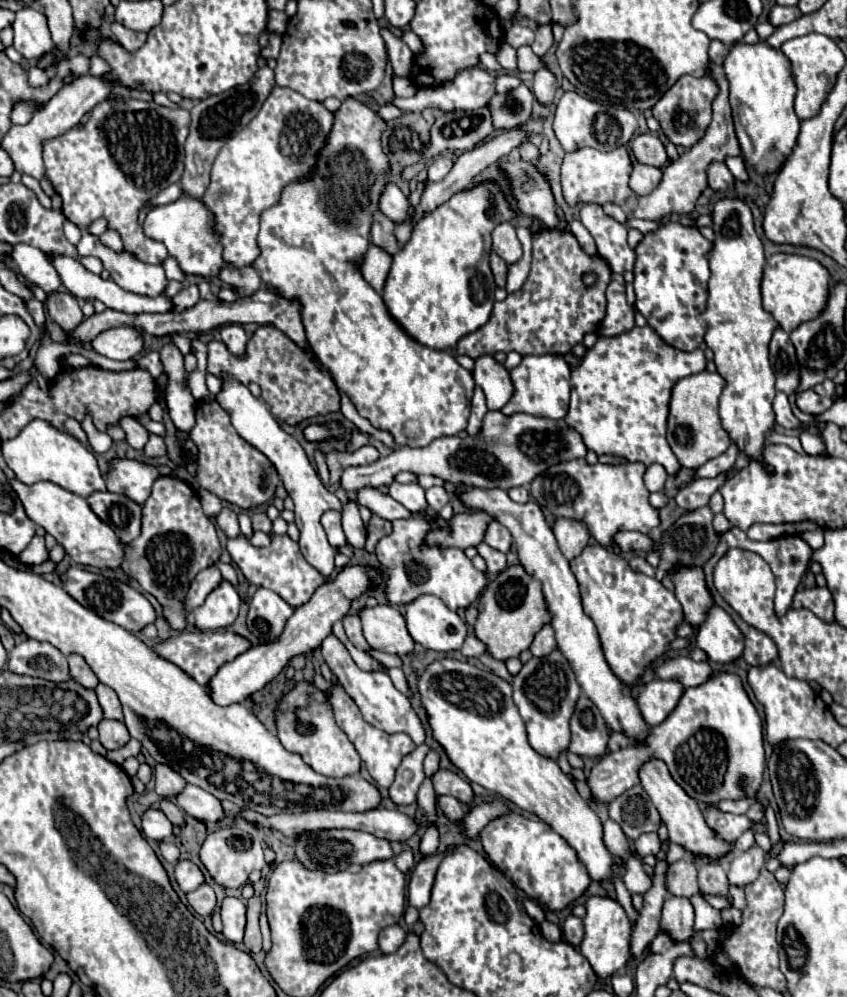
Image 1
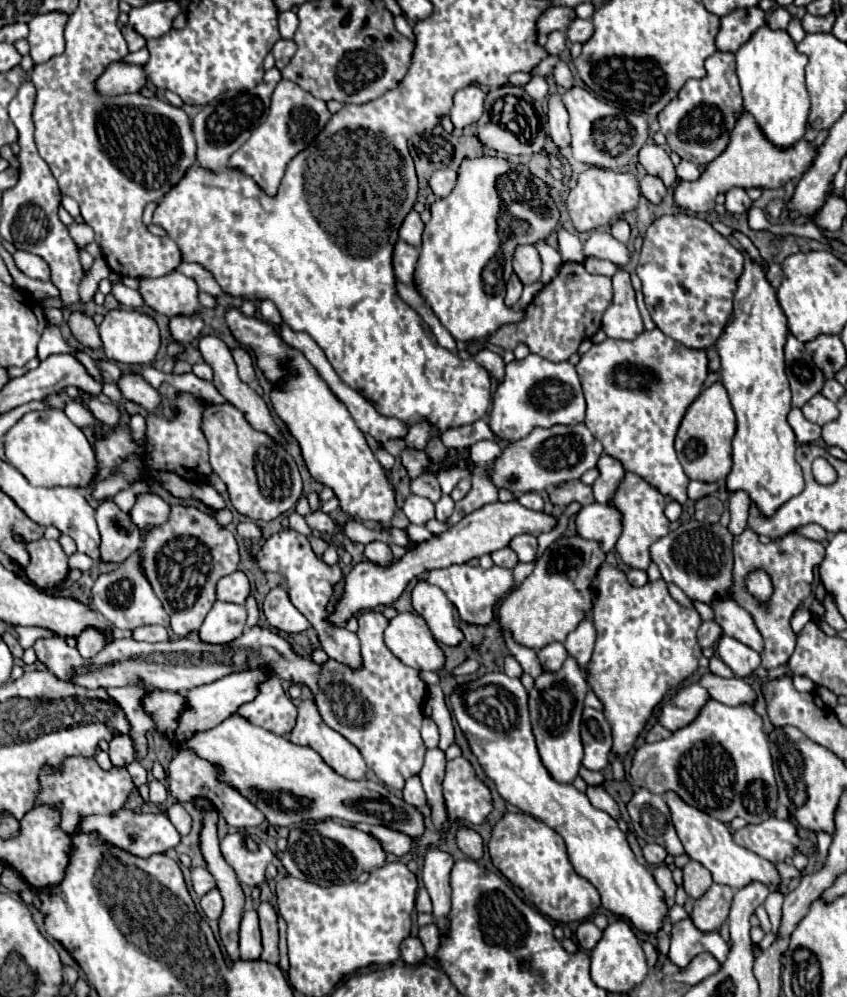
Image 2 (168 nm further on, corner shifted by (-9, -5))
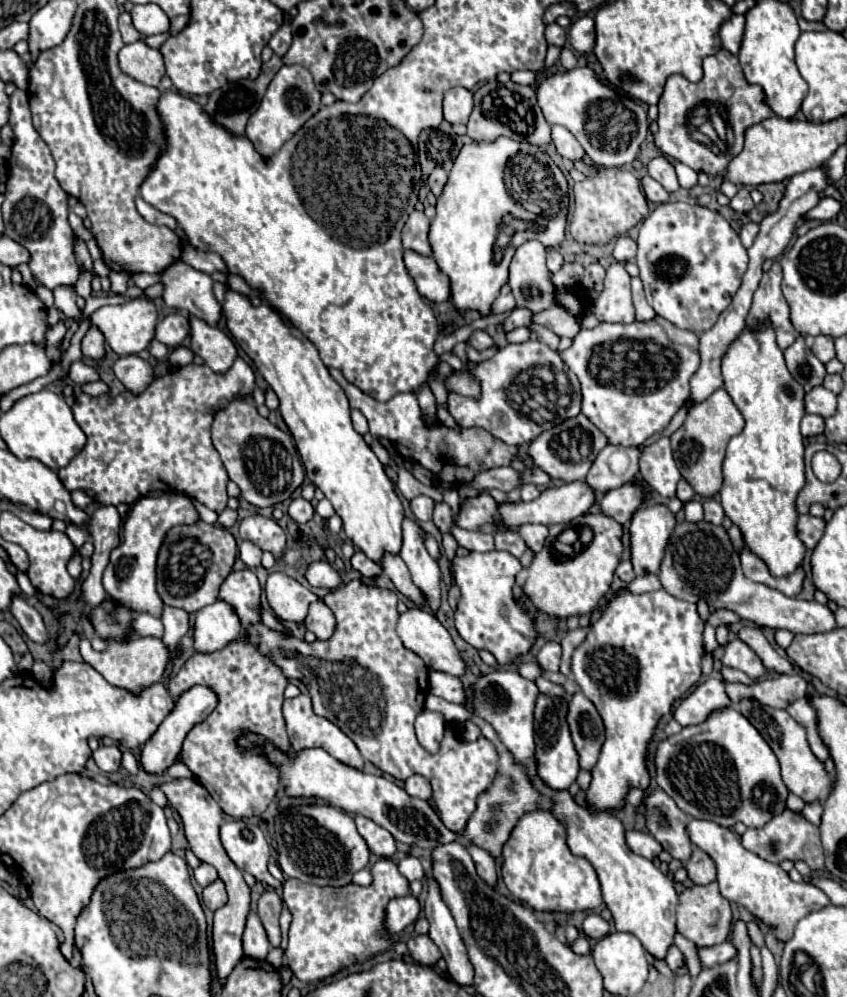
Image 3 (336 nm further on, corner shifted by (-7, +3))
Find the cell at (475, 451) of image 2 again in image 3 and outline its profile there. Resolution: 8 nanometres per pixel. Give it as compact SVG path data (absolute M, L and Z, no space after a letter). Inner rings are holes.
M480 492L478 496L464 498L460 502L460 512L454 520L456 526L466 530L482 530L482 532L498 532L498 528L490 528L490 516L494 516L496 500L488 492Z

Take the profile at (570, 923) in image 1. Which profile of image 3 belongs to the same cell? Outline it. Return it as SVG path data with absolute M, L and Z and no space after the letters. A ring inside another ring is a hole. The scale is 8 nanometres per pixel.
M588 914L582 922L582 932L588 936L588 938L594 938L594 940L600 940L602 936L606 936L610 932L610 924L598 916L598 914Z

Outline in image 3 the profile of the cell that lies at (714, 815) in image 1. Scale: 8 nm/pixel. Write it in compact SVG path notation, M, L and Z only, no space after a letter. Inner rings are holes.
M784 810L762 828L748 828L742 834L742 846L776 864L780 864L784 858L790 858L794 862L804 860L812 870L824 870L824 852L822 852L818 828L810 824L802 814L792 812L792 810Z

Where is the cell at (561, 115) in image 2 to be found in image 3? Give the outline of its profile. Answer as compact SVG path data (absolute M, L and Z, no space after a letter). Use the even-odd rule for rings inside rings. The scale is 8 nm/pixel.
M552 124L552 142L558 150L558 154L562 158L568 158L568 160L580 160L584 156L582 152L582 146L578 144L578 140L564 128L564 126L558 126L558 124Z

